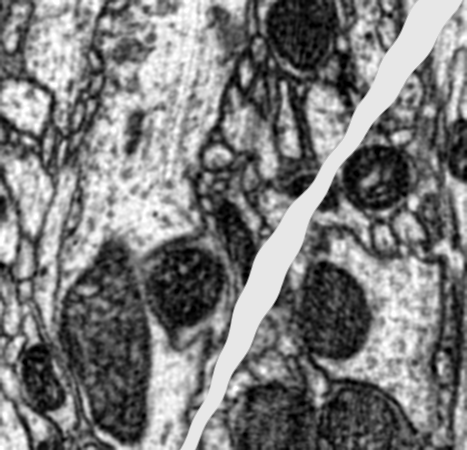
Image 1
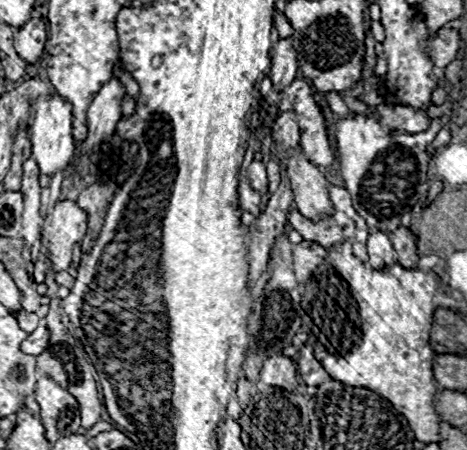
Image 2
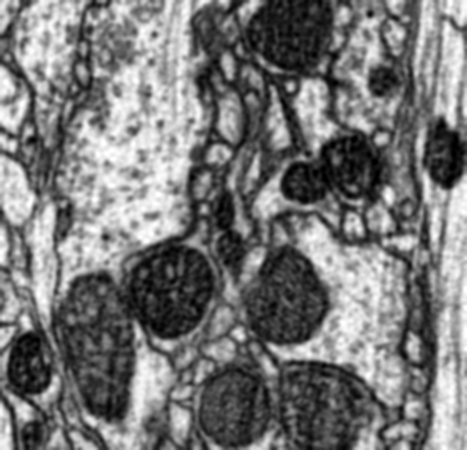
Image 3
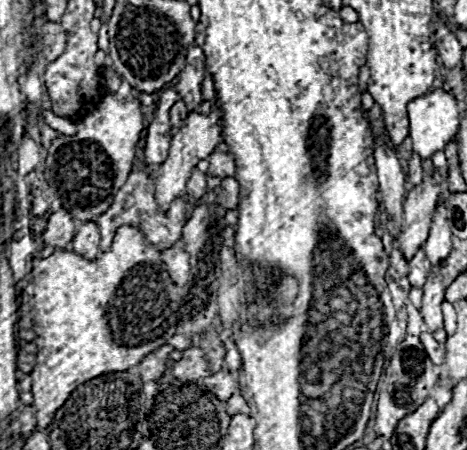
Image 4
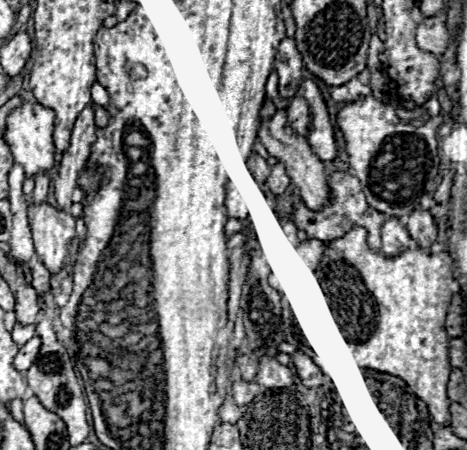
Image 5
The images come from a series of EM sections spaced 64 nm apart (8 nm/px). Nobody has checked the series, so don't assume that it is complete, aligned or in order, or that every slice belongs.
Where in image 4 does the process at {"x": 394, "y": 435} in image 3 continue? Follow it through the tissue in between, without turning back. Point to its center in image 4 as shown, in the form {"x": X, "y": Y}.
{"x": 37, "y": 444}

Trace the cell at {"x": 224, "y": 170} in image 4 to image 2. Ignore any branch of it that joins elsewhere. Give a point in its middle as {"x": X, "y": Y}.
{"x": 257, "y": 179}

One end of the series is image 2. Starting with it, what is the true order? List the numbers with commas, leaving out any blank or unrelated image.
2, 5, 4, 1, 3

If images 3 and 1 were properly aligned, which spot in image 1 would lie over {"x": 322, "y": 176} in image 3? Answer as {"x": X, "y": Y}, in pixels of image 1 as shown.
{"x": 342, "y": 187}

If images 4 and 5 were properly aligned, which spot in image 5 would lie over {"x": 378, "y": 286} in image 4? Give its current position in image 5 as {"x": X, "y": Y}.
{"x": 80, "y": 291}

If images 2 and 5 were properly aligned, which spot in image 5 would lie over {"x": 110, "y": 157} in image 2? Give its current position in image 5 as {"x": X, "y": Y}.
{"x": 94, "y": 169}

